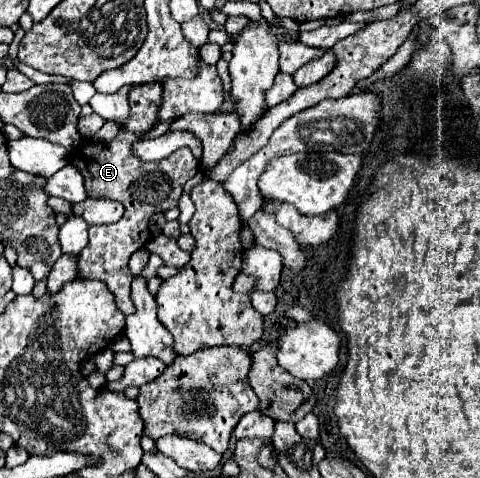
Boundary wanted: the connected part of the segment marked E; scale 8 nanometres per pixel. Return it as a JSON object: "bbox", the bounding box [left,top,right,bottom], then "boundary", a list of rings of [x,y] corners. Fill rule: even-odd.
{"bbox":[71,84,201,316],"boundary":[[[141,84],[135,86],[129,94],[131,116],[125,122],[119,122],[125,130],[109,144],[85,142],[71,154],[71,164],[79,168],[85,176],[85,188],[91,198],[109,198],[125,206],[125,214],[119,222],[107,226],[89,228],[89,244],[79,254],[79,278],[101,280],[115,294],[117,308],[129,316],[135,312],[131,300],[131,280],[133,272],[129,270],[129,256],[143,248],[150,238],[149,218],[155,212],[165,212],[179,206],[183,186],[201,170],[201,162],[191,154],[191,148],[179,148],[169,158],[159,162],[141,162],[131,154],[131,144],[143,140],[143,134],[157,124],[157,104],[161,102],[161,84]]]}

